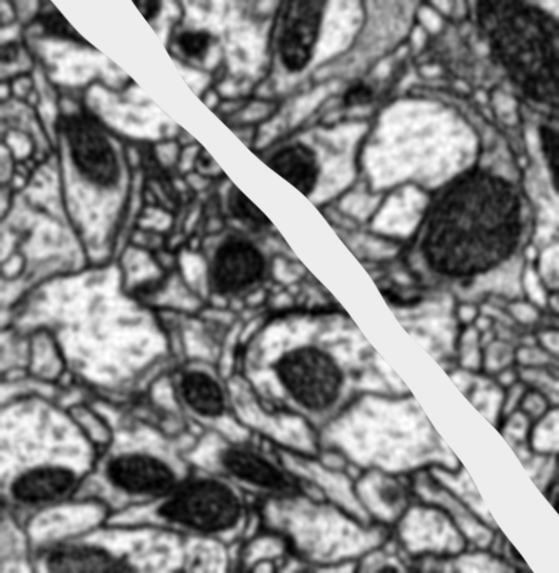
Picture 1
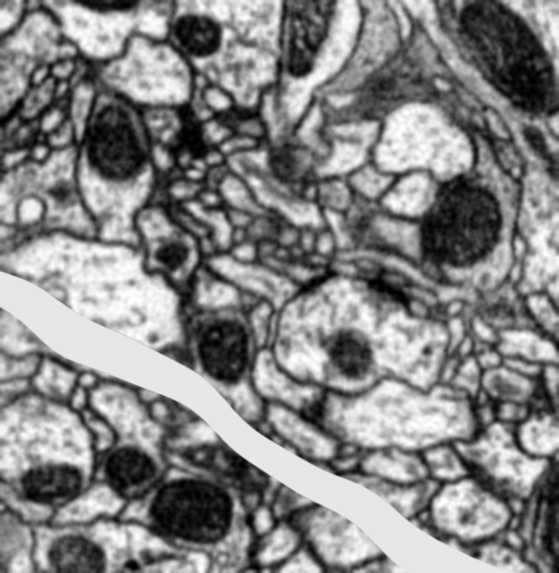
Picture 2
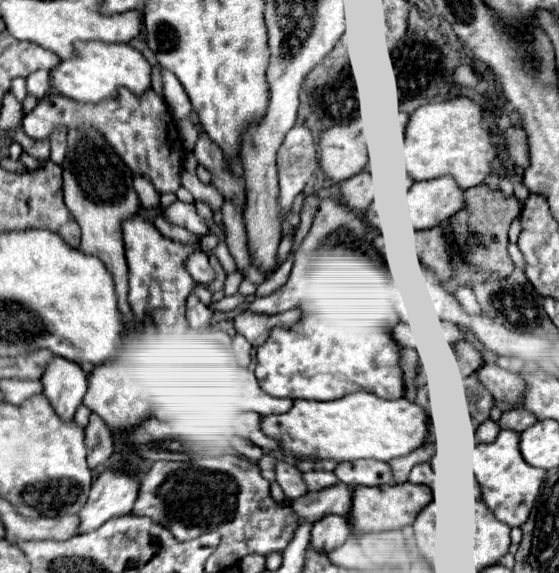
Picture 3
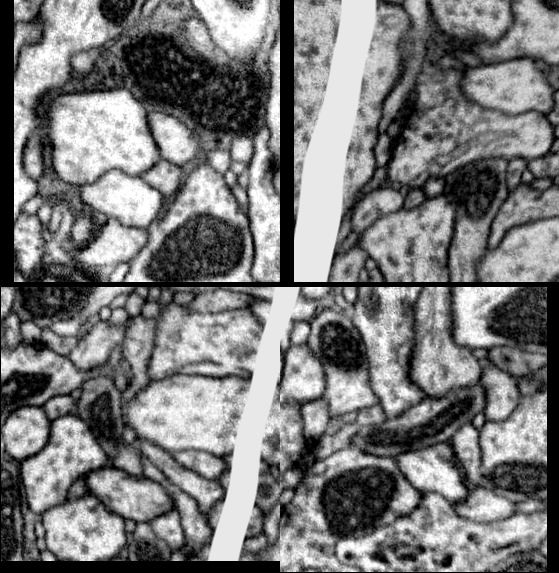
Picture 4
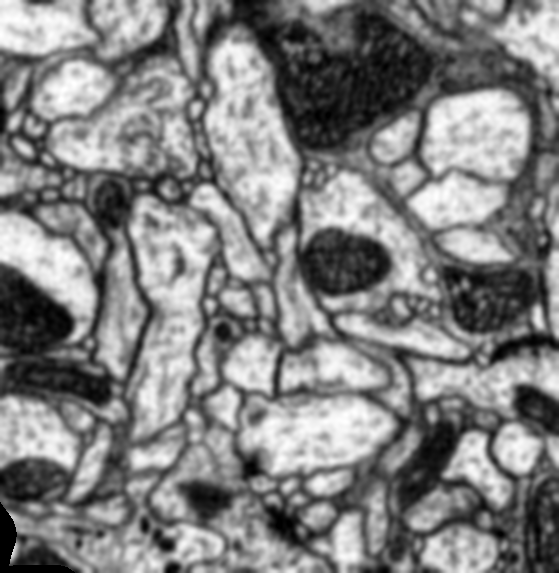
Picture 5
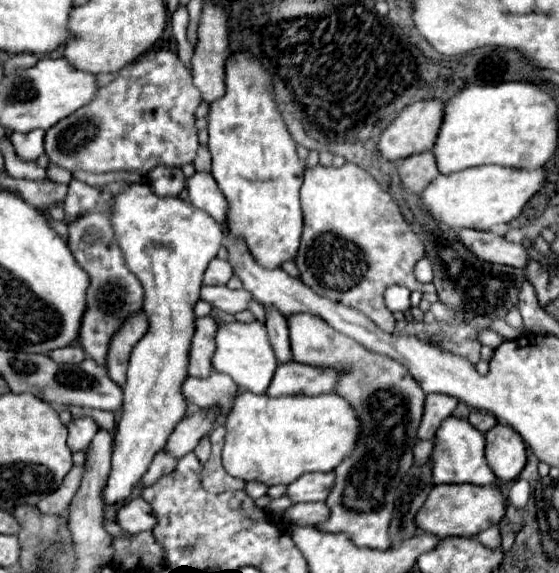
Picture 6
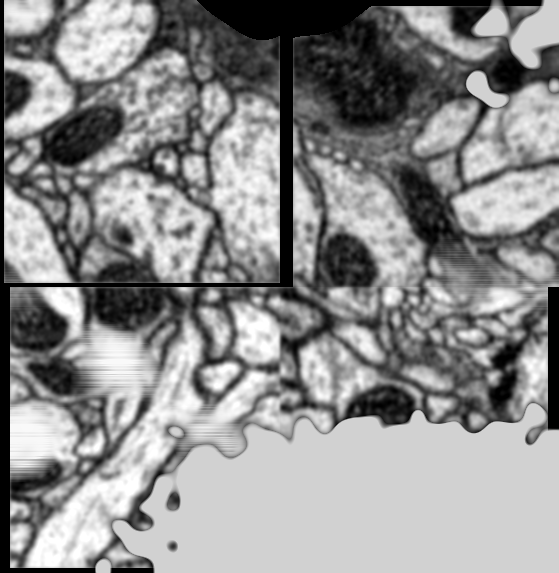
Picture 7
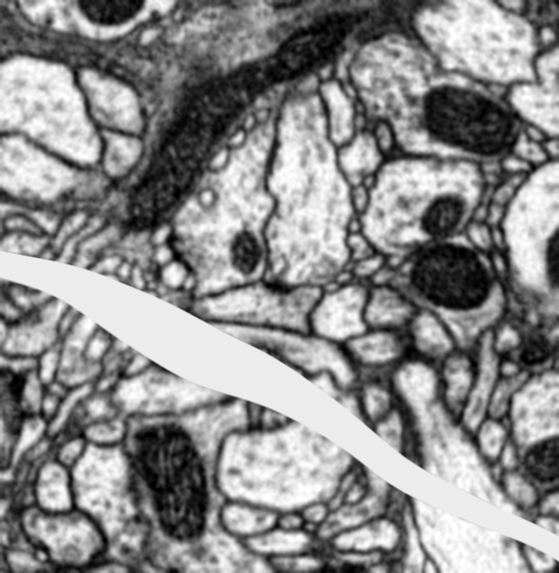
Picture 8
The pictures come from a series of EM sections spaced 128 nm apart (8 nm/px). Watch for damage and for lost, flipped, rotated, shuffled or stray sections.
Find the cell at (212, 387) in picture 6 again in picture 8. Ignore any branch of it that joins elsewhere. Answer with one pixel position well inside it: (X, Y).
(381, 346)

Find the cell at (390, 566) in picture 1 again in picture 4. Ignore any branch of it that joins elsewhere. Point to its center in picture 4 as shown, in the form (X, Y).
(166, 526)

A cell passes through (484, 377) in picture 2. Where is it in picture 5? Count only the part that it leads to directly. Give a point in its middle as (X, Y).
(427, 340)

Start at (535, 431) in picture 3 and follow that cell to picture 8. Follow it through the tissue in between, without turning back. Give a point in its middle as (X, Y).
(54, 488)

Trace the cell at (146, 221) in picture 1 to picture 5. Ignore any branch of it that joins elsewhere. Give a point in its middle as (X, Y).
(245, 262)

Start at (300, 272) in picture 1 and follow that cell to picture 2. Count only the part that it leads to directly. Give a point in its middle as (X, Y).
(254, 166)

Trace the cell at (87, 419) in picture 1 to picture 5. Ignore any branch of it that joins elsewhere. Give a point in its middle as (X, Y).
(90, 470)

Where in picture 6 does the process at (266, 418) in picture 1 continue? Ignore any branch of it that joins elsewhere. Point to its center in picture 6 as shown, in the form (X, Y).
(244, 351)

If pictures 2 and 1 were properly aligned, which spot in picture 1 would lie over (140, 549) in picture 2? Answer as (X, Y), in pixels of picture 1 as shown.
(148, 545)

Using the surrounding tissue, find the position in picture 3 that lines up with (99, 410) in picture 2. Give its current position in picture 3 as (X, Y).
(102, 409)

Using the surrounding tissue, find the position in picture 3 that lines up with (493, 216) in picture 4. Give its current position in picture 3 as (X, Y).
(79, 221)

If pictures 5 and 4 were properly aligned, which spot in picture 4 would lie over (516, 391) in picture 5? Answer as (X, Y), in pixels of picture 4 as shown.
(36, 378)

